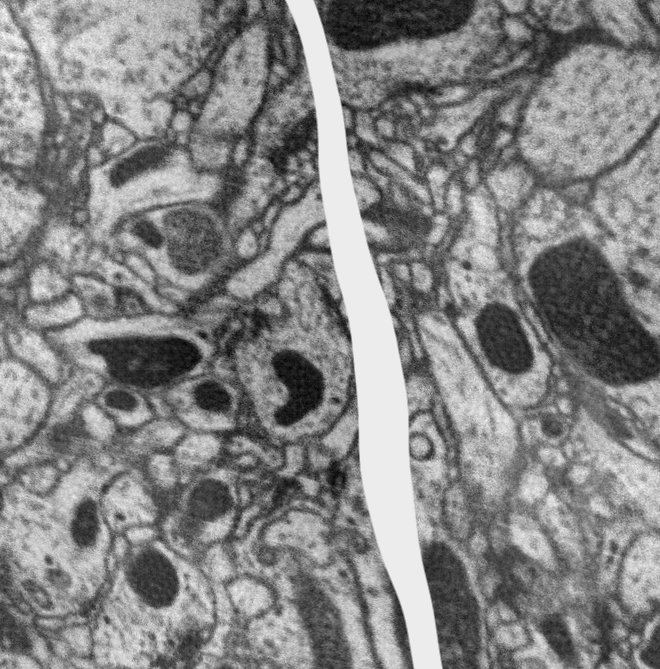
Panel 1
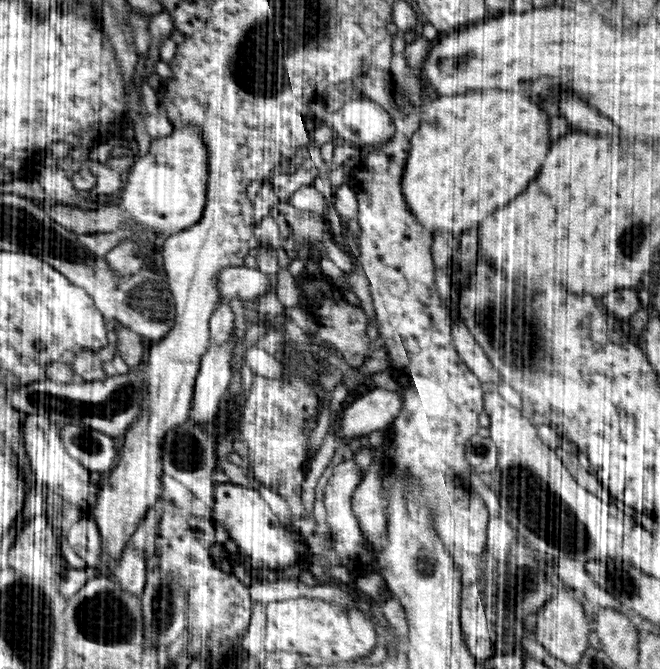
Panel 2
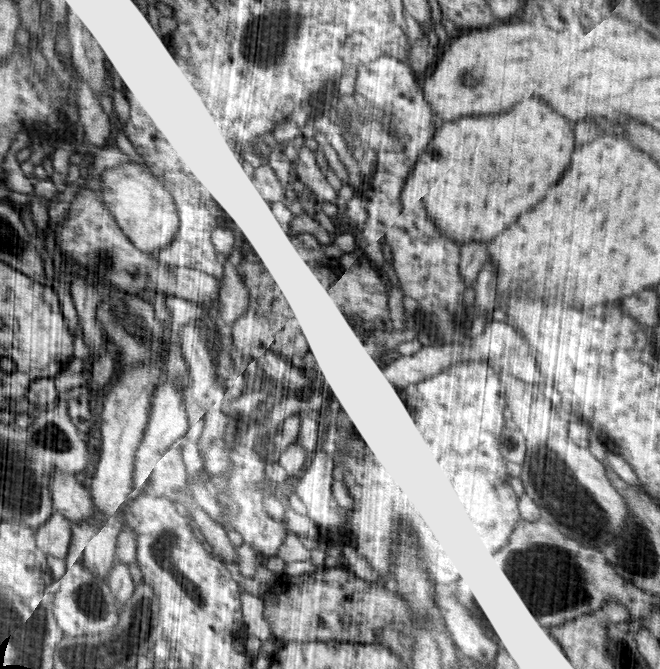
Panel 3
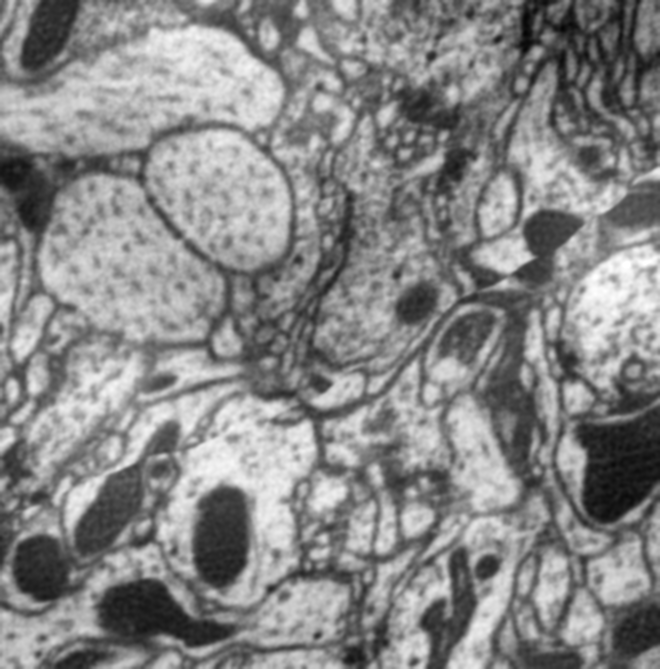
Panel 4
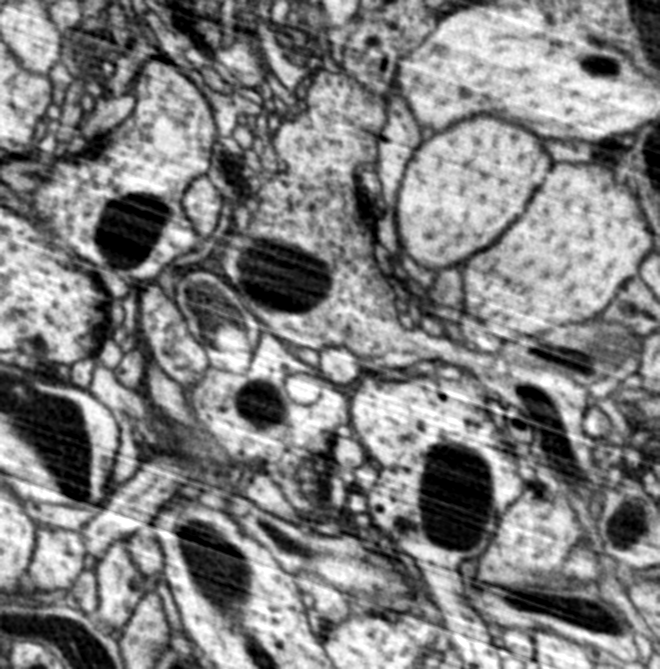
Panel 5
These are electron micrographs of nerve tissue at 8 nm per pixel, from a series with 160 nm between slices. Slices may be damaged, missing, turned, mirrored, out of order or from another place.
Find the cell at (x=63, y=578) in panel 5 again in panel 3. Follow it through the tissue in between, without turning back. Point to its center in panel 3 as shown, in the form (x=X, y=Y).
(x=13, y=560)

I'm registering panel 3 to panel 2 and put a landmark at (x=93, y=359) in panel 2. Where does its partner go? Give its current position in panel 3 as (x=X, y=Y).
(x=67, y=361)

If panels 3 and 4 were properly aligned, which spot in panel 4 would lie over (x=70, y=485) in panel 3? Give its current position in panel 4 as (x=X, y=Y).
(x=558, y=479)

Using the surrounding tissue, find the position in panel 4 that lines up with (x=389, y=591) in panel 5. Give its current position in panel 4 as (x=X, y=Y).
(x=291, y=631)

